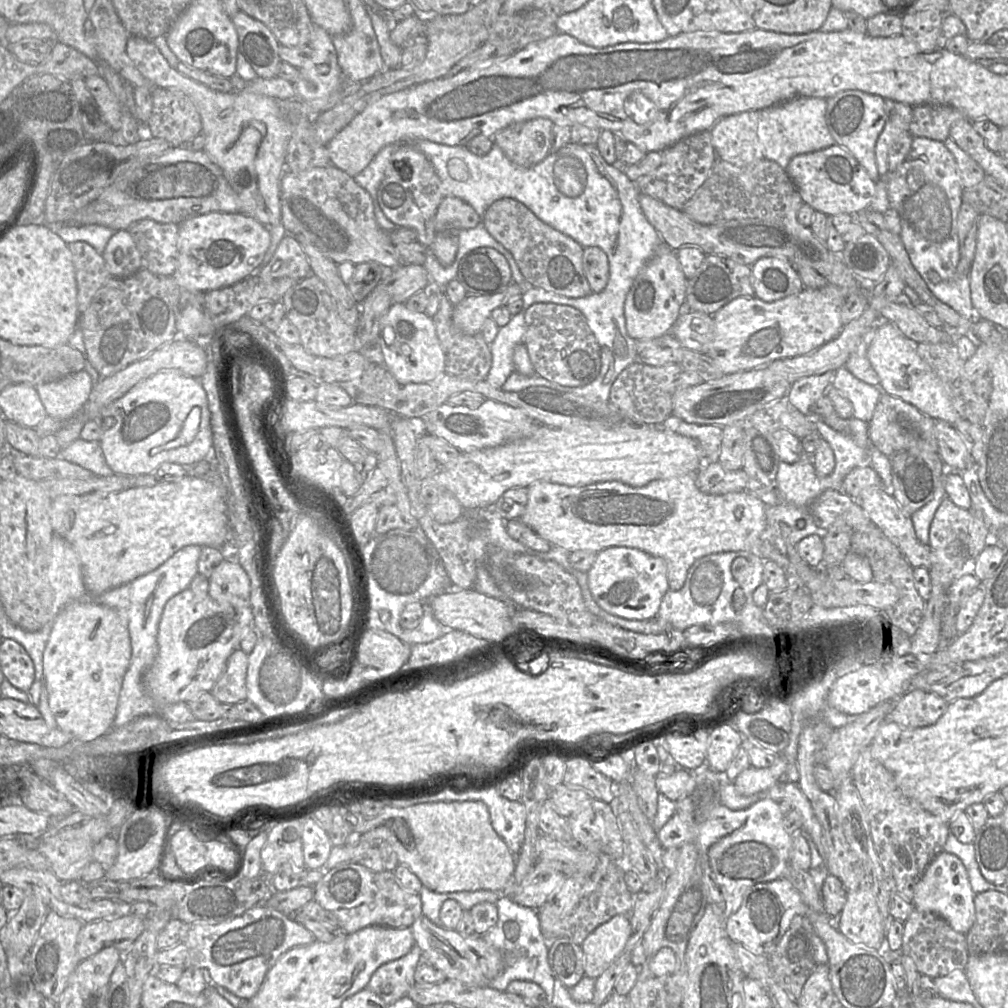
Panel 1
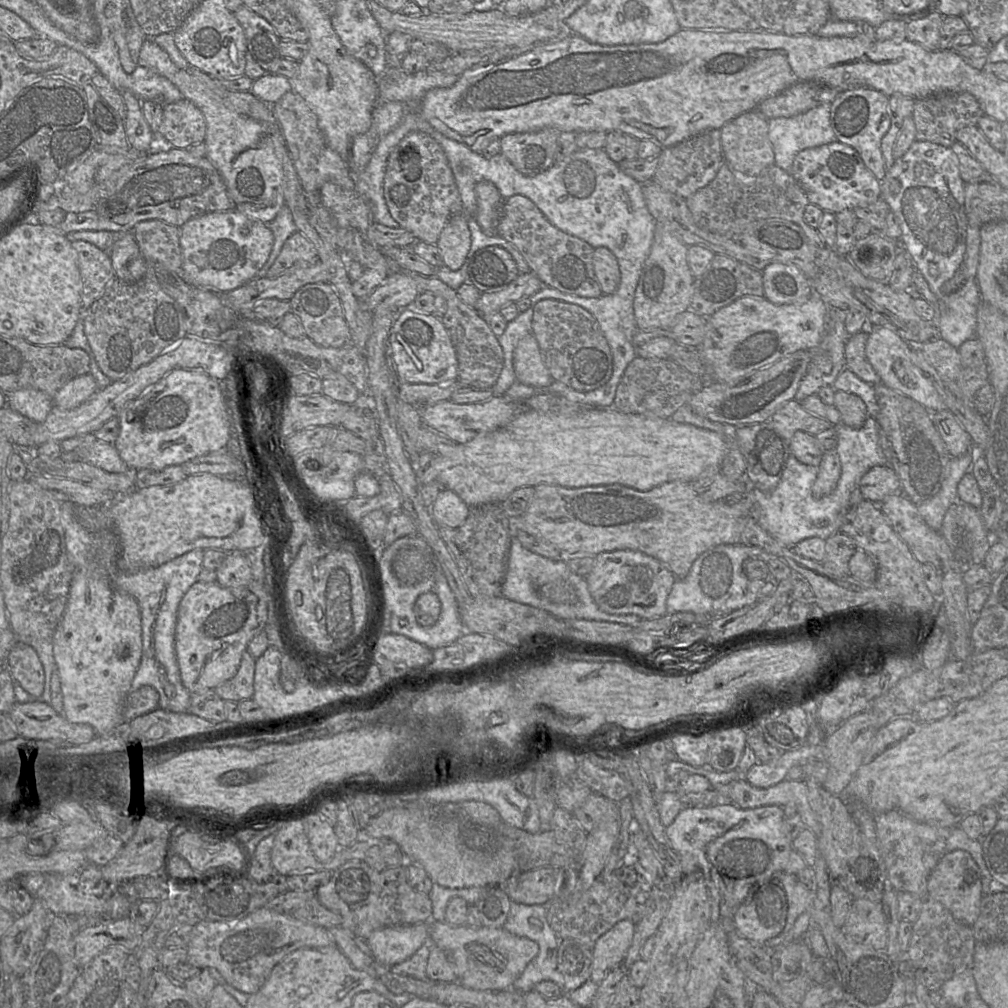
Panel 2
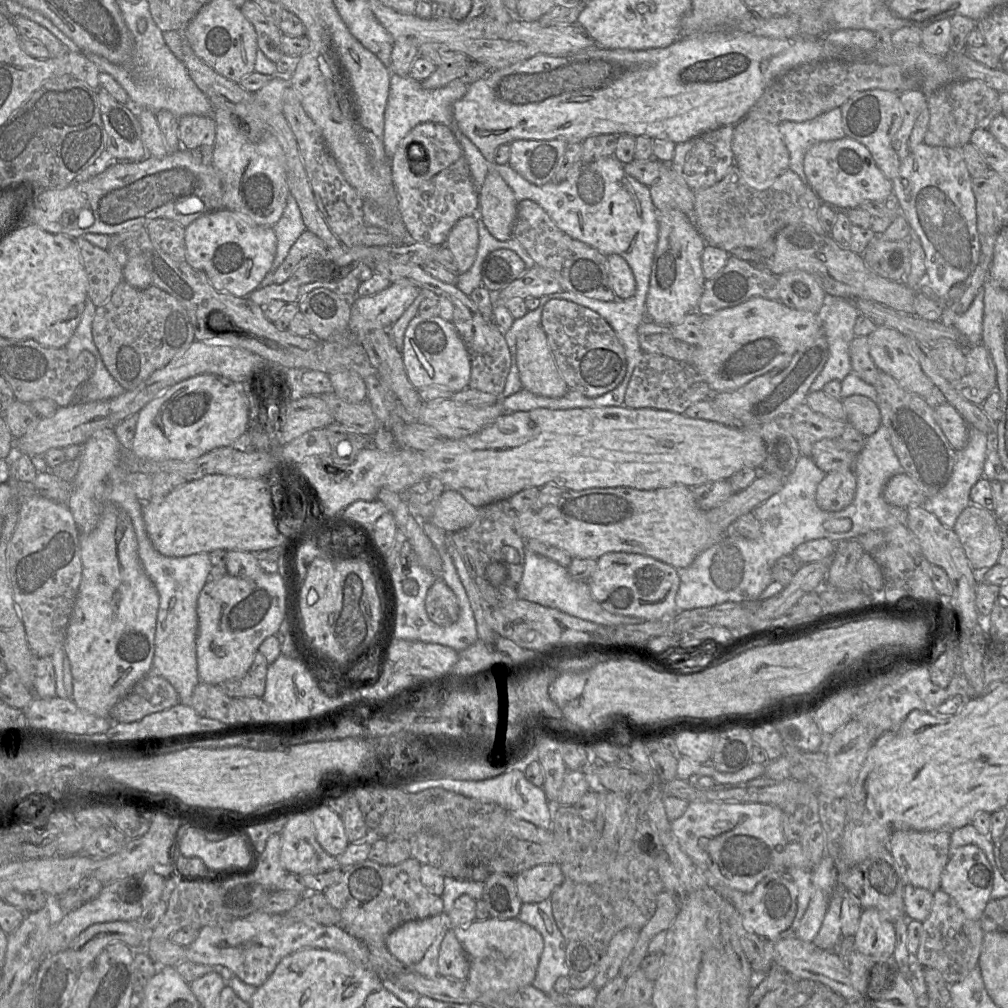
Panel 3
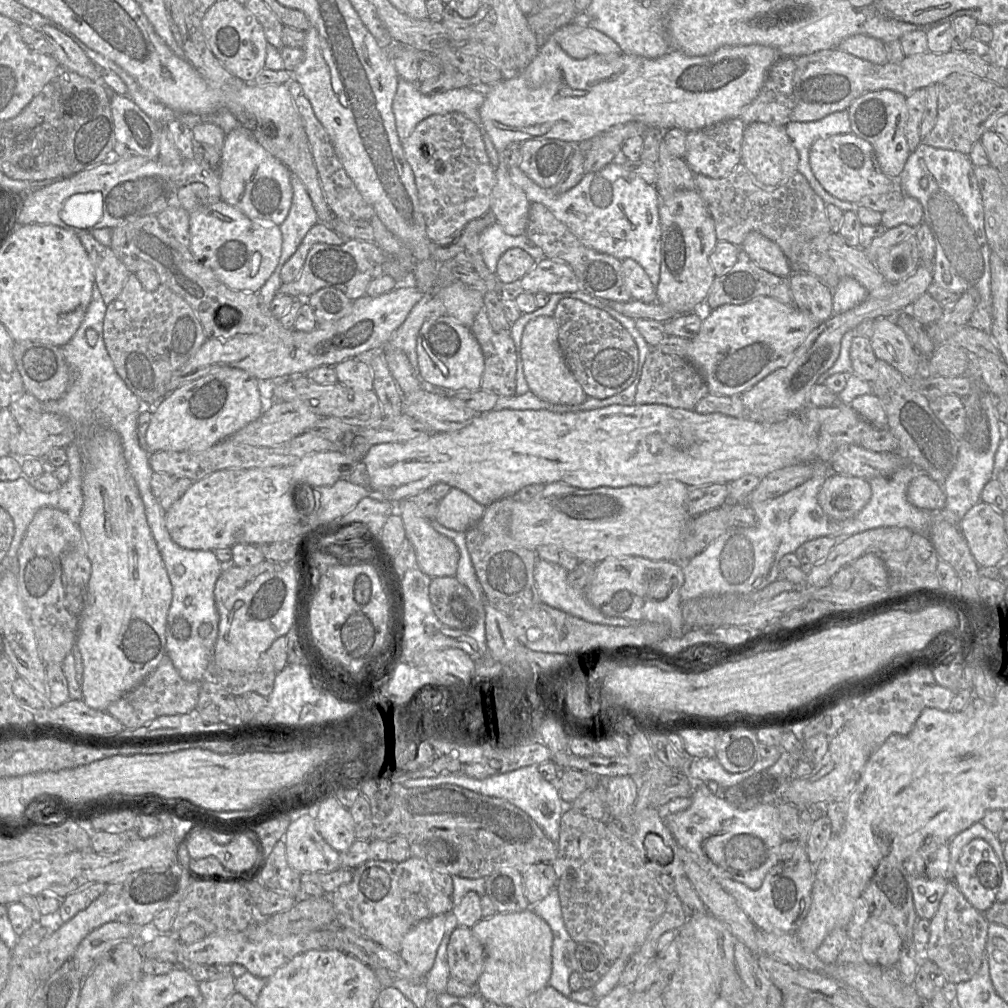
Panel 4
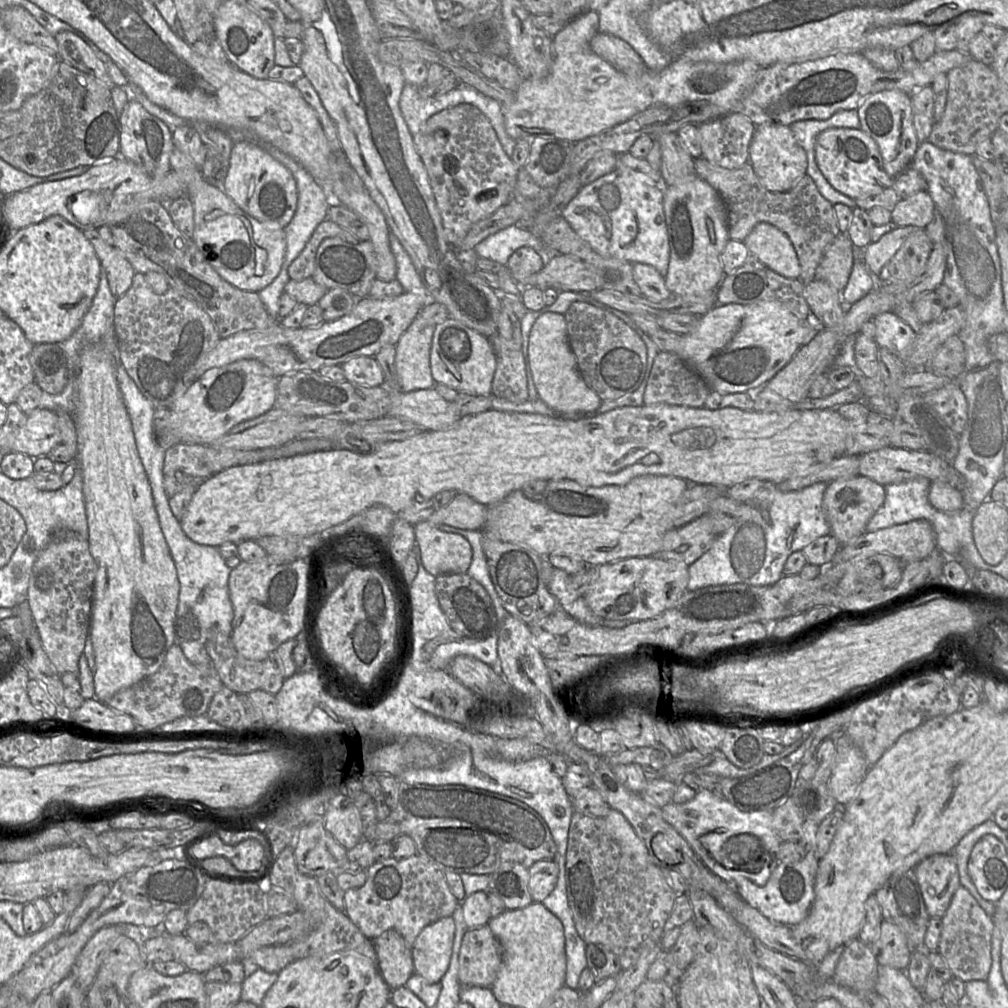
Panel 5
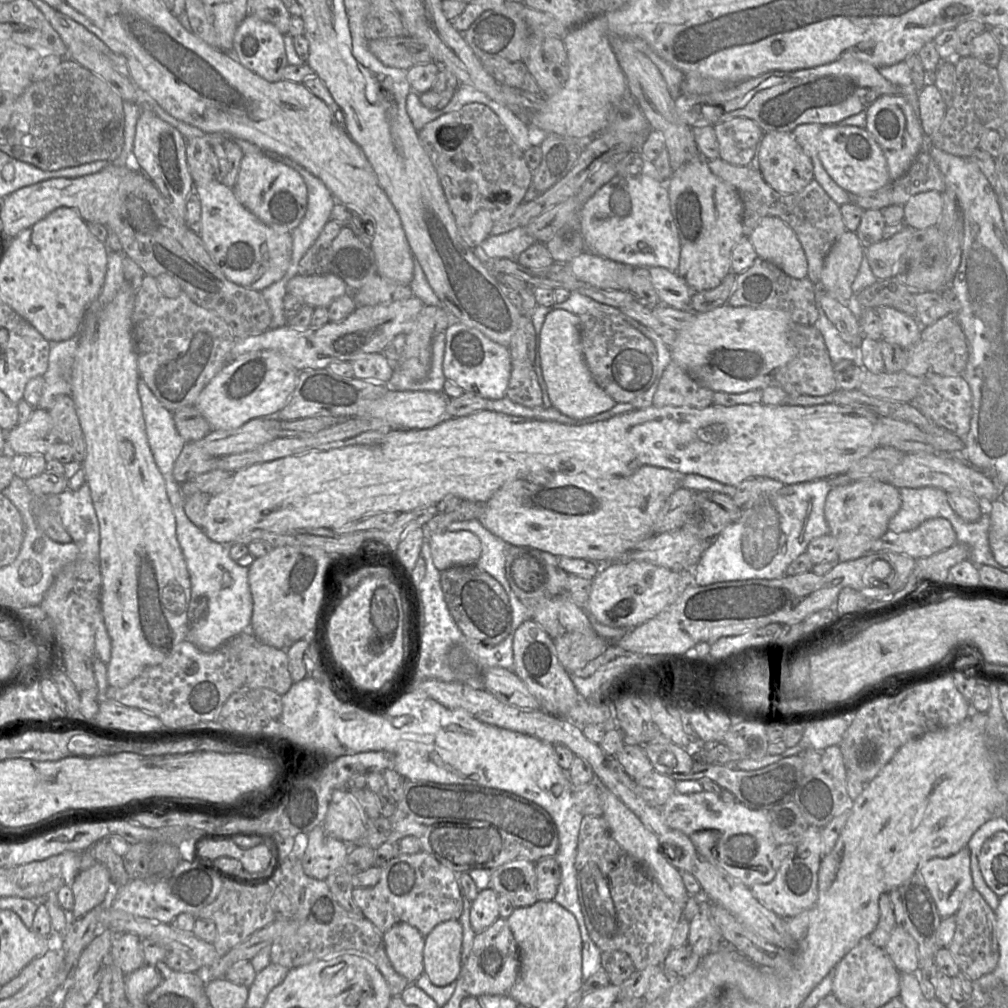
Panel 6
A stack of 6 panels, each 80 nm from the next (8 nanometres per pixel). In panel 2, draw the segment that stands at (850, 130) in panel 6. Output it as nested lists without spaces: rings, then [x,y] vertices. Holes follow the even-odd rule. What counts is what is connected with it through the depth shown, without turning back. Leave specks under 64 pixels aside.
[[[833,142],[805,149],[793,161],[792,176],[801,185],[812,205],[823,211],[838,213],[868,206],[881,198],[881,182],[865,165],[860,154],[851,146]]]

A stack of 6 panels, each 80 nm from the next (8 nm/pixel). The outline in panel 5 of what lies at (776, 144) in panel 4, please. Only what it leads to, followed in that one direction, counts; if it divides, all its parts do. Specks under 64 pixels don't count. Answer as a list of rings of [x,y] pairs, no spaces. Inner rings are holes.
[[[765,124],[756,126],[749,146],[749,160],[761,184],[770,192],[786,192],[806,175],[807,154],[797,143],[789,126]]]

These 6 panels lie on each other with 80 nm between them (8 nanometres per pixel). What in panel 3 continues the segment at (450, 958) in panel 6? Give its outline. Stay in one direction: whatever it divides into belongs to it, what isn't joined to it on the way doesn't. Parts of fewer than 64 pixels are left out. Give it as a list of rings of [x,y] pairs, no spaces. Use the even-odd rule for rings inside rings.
[[[443,915],[410,921],[392,931],[385,946],[390,954],[405,966],[420,962],[433,943],[442,924]]]

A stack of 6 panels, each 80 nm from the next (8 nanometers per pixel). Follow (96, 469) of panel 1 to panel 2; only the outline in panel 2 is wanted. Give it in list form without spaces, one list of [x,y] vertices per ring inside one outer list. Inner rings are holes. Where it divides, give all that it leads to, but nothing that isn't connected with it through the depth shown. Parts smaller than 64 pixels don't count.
[[[99,439],[94,442],[83,441],[83,444],[74,452],[78,454],[80,460],[86,461],[105,472],[125,473],[130,471],[114,445],[106,441]]]

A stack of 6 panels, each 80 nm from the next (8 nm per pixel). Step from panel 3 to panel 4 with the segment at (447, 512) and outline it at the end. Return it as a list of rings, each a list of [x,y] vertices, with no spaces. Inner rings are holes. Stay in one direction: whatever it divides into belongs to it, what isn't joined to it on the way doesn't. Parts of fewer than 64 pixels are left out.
[[[451,488],[440,501],[435,520],[447,529],[466,532],[483,516],[485,507],[465,492]]]

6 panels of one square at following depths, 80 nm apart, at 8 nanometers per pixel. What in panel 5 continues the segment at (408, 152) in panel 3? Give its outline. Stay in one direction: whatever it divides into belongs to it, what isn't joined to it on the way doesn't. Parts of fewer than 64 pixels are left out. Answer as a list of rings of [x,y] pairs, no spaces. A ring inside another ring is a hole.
[[[460,104],[432,115],[420,131],[413,135],[413,141],[426,167],[446,240],[460,249],[460,244],[474,223],[489,217],[513,198],[520,168],[505,152],[488,117],[471,104]]]

